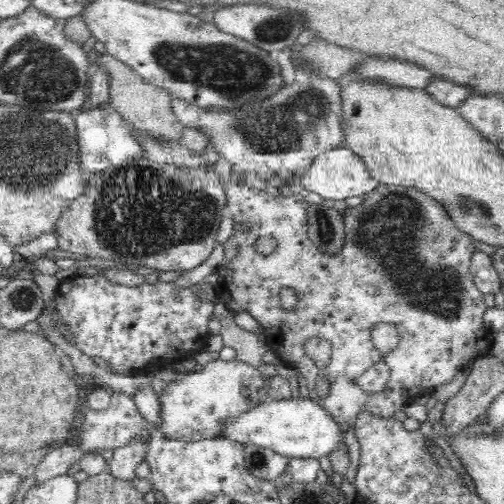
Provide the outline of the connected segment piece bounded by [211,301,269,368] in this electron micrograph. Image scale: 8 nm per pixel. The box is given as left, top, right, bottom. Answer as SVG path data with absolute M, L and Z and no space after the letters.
M216 301L212 308L211 319L219 320L221 323L220 333L223 337L223 344L234 348L237 351L236 357L240 360L262 368L262 356L269 350L267 335L255 334L241 328L234 321L234 314L234 310L230 310L225 303L219 301Z

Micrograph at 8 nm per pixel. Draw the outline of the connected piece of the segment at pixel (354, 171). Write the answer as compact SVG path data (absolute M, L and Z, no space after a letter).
M346 146L323 152L313 160L300 178L306 191L316 192L324 199L346 200L355 196L371 196L378 182L370 176L361 156Z

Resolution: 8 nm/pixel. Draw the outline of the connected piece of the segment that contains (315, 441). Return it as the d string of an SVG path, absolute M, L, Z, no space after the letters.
M301 396L297 399L268 401L253 411L246 412L229 424L226 438L233 438L245 445L259 444L266 446L288 458L310 458L319 460L322 456L330 458L344 448L346 428L325 405Z

